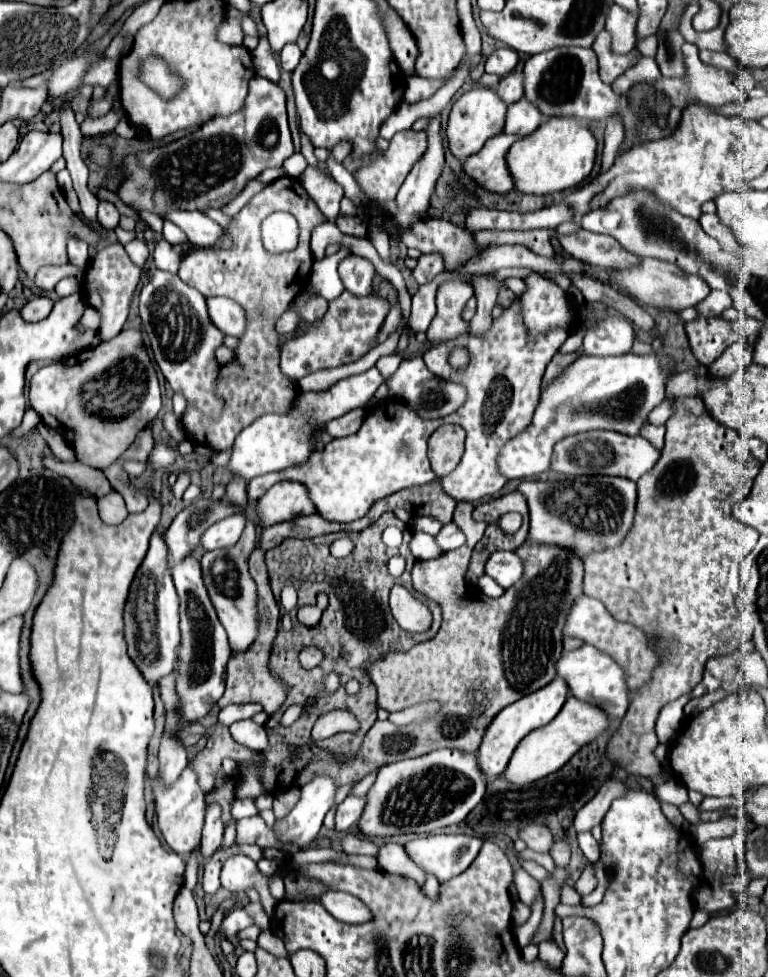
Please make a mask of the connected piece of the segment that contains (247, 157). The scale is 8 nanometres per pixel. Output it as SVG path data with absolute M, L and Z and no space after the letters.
M254 76L242 110L226 118L216 116L190 136L136 154L124 156L122 166L126 178L124 186L116 190L116 196L126 206L136 212L152 212L160 218L164 218L168 210L206 212L208 208L222 208L262 170L280 168L282 162L294 154L284 90L262 76Z

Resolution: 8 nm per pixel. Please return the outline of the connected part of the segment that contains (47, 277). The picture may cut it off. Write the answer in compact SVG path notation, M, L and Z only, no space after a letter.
M66 264L66 266L42 266L42 268L36 272L34 284L36 284L38 288L44 288L44 290L54 290L54 286L58 284L58 280L64 278L64 276L74 276L82 283L85 271L84 269L72 266L72 264Z

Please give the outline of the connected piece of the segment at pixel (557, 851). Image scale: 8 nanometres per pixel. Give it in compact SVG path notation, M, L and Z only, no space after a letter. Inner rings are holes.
M556 840L552 848L552 858L559 867L565 867L570 862L570 848L562 840Z

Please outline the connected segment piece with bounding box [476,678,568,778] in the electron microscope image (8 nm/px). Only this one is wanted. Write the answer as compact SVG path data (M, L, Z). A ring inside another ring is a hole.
M554 678L548 686L520 698L516 704L512 706L506 706L504 710L500 710L494 718L494 722L490 722L488 730L484 732L484 738L482 738L482 744L480 744L480 750L478 750L478 756L476 760L480 762L480 770L484 770L484 776L486 778L496 778L504 772L514 748L518 746L518 742L532 730L548 724L558 712L560 708L564 706L568 698L568 686L562 678Z

